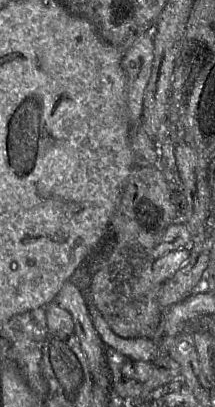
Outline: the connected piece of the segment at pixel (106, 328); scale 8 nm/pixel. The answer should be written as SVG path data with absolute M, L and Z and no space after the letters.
M86 293L85 298L93 325L107 348L112 348L133 360L154 362L159 357L160 349L155 340L146 337L118 336L92 301L90 293Z

